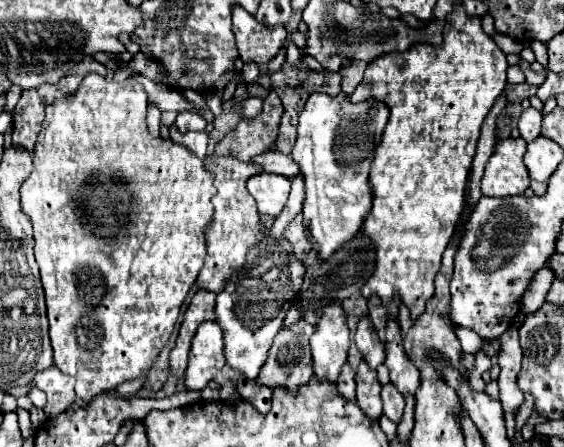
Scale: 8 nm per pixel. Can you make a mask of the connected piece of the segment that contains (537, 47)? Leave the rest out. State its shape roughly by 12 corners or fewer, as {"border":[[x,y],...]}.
{"border":[[537,40],[530,47],[538,61],[547,69],[548,53],[546,44]]}

